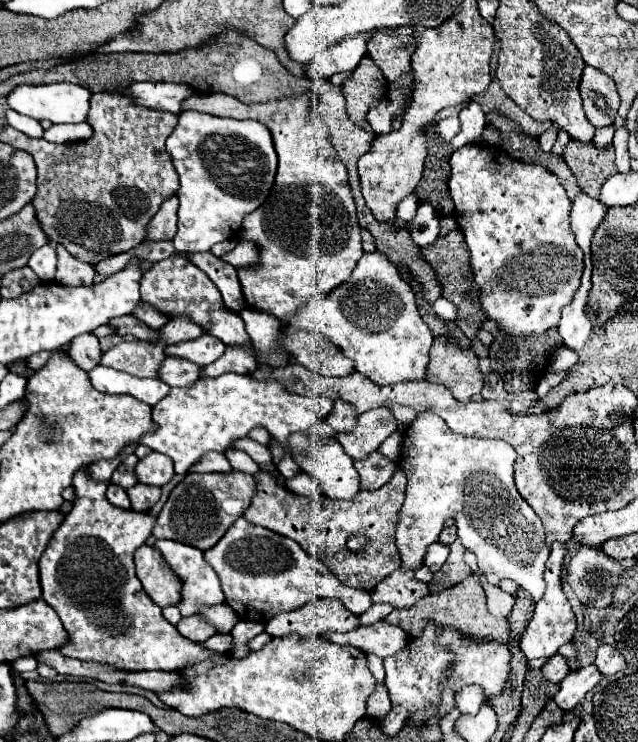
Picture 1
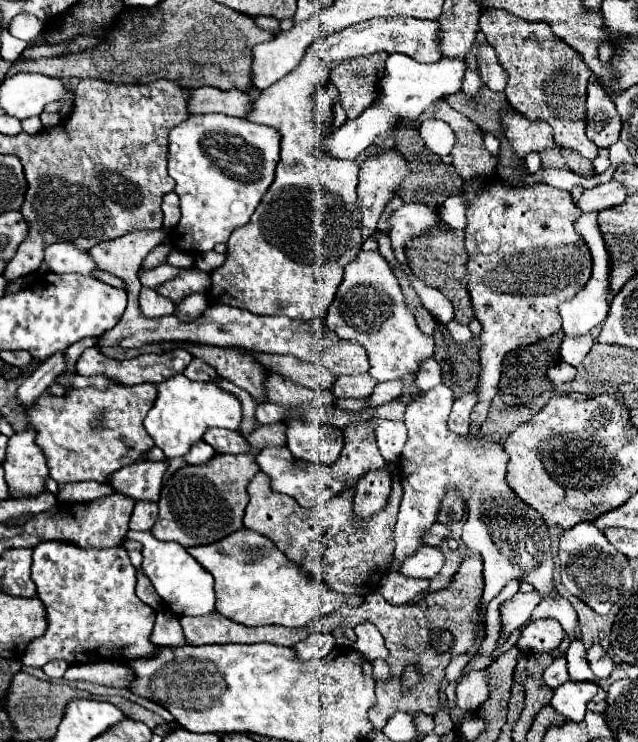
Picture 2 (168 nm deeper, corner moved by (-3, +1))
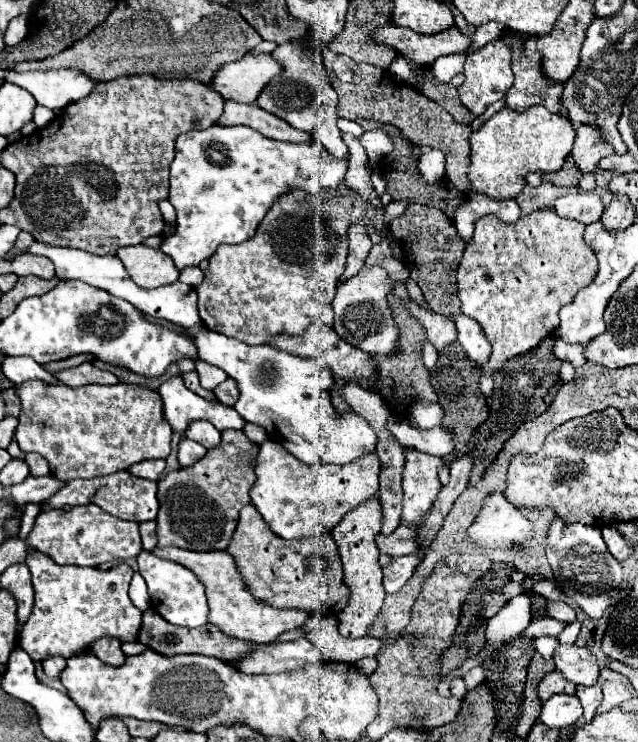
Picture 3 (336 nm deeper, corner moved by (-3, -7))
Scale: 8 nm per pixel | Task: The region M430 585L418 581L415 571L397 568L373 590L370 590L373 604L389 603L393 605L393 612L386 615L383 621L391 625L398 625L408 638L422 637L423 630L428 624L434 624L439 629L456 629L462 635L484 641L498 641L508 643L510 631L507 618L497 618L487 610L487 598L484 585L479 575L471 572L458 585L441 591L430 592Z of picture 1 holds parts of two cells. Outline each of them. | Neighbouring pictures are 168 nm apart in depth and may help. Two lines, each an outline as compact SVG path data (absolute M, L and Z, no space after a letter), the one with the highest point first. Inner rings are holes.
M397 568L370 590L371 601L373 604L389 603L394 608L405 608L427 596L430 588L425 582L418 581L415 571Z
M471 572L470 575L458 585L445 588L441 591L430 592L422 597L415 605L405 608L393 608L393 612L386 615L383 621L391 625L398 625L408 638L416 639L422 637L423 630L428 624L434 624L439 629L456 629L462 635L484 641L498 641L498 643L508 643L510 631L507 618L497 618L487 610L487 598L484 585L480 581L479 575Z

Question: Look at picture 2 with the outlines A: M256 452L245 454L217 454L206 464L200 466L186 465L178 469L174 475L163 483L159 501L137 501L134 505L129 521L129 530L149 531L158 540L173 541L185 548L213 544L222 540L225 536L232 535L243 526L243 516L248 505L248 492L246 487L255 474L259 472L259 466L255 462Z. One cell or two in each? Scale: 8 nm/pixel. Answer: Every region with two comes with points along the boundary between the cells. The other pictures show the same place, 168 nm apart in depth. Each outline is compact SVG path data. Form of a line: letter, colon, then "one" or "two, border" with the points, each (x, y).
A: two, border (157, 502), (158, 514), (155, 522), (148, 530)

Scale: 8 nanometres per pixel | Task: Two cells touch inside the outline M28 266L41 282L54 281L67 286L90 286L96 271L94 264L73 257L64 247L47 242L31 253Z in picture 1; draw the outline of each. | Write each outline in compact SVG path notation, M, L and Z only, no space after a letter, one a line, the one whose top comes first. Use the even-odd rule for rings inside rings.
M47 242L31 253L28 266L41 282L54 281L59 254L52 242Z
M54 244L54 246L59 254L54 282L73 287L93 284L93 277L96 274L94 264L79 261L67 249L58 244Z

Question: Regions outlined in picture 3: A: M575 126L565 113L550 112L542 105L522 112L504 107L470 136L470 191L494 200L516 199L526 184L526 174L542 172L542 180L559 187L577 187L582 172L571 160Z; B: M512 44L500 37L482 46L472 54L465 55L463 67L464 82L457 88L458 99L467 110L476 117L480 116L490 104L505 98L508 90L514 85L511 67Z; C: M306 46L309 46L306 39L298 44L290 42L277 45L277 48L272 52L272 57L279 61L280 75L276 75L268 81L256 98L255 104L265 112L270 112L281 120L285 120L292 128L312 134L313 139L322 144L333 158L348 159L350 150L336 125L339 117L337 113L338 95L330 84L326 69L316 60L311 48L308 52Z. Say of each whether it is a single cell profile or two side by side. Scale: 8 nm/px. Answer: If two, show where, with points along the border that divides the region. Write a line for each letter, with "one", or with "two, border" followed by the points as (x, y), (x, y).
A: two, border (569, 158), (555, 171), (543, 173)
B: one
C: one

